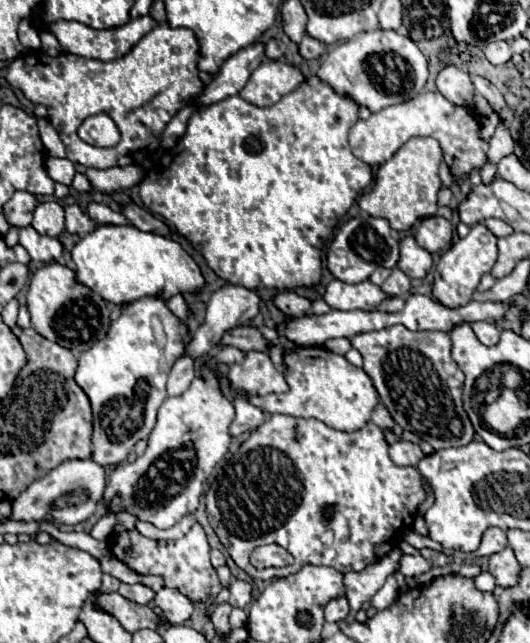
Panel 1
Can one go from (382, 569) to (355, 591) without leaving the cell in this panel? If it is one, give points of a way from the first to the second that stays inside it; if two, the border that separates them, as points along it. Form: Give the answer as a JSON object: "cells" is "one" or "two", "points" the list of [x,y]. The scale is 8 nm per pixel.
{"cells":"one","points":[[357,597]]}

